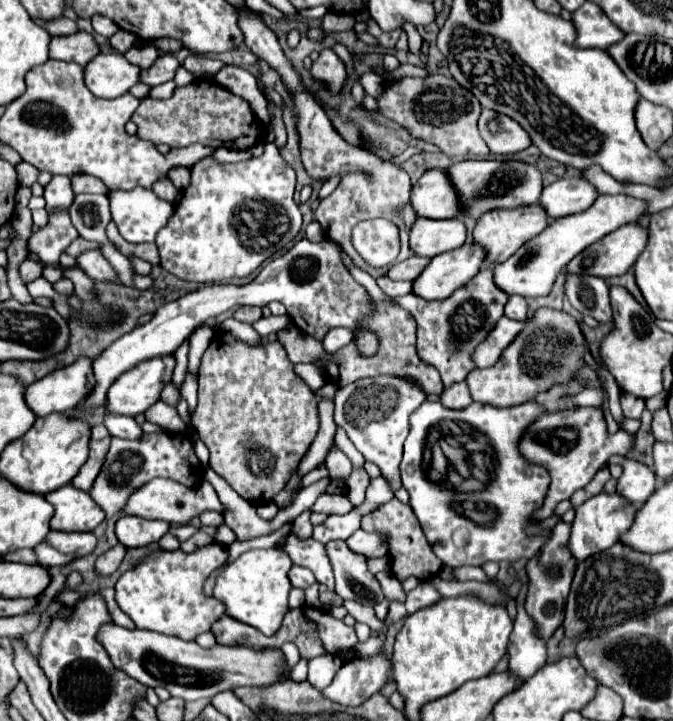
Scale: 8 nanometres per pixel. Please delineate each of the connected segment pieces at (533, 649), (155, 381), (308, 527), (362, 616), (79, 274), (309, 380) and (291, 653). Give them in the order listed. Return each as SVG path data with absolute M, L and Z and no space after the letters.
M518 596L518 616L508 642L508 672L518 680L528 680L546 664L546 644L534 636L534 622L524 610L524 598Z
M156 356L136 368L124 372L108 390L106 410L112 414L138 416L152 406L164 388L172 380L174 356Z
M304 510L296 520L294 520L294 526L292 526L292 532L296 532L300 538L308 538L312 536L312 522L310 522L310 514L312 510Z
M346 600L346 602L344 602L344 608L348 610L350 616L354 616L358 622L368 624L372 630L376 630L376 632L382 632L382 630L384 630L384 620L376 618L374 608L364 606L364 604L360 604L360 602L352 602L352 600Z
M76 266L66 268L64 276L74 282L74 294L80 300L98 300L98 294L92 294L94 292L94 281L88 278L80 268L76 268Z
M294 364L294 370L298 372L298 376L300 376L314 392L324 386L324 378L322 378L322 374L320 374L314 366L310 366L310 364Z
M288 642L281 647L281 650L286 656L286 666L288 666L288 670L291 670L300 660L298 648L295 644Z

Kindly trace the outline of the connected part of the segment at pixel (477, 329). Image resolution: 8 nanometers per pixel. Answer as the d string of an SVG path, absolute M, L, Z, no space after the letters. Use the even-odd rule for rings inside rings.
M484 266L470 280L470 284L458 288L446 300L428 302L414 294L400 296L396 300L406 312L414 316L418 324L416 350L418 350L420 360L434 366L442 376L444 388L448 388L456 382L466 380L468 372L476 368L474 362L470 360L470 354L476 348L476 344L480 344L480 340L484 340L484 336L494 328L496 320L504 314L504 304L508 300L508 294L496 288L496 282L492 280L492 268Z

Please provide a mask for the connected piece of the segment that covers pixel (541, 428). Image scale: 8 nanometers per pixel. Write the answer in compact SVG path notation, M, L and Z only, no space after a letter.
M568 408L568 412L554 412L540 416L526 430L520 442L520 452L530 462L544 466L552 476L546 500L542 508L534 512L534 518L544 520L552 516L556 506L562 500L568 500L576 490L584 488L612 454L626 456L630 448L632 448L632 436L624 430L610 434L604 420L604 412L600 408Z

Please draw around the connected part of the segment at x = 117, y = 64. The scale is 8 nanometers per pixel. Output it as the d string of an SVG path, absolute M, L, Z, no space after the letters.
M102 52L86 64L86 86L98 98L118 98L140 82L140 68L118 52Z

